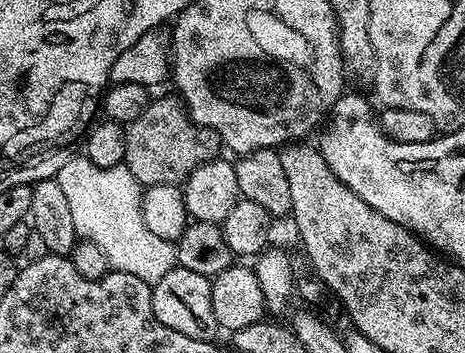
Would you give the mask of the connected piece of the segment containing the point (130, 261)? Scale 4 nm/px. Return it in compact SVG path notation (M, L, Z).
M78 153L67 161L67 165L63 165L63 169L59 169L55 178L71 205L78 236L99 245L103 253L107 253L112 270L135 273L135 277L152 285L163 277L163 273L177 266L174 244L163 241L163 237L155 237L155 233L151 233L143 222L143 187L124 165L100 167Z

